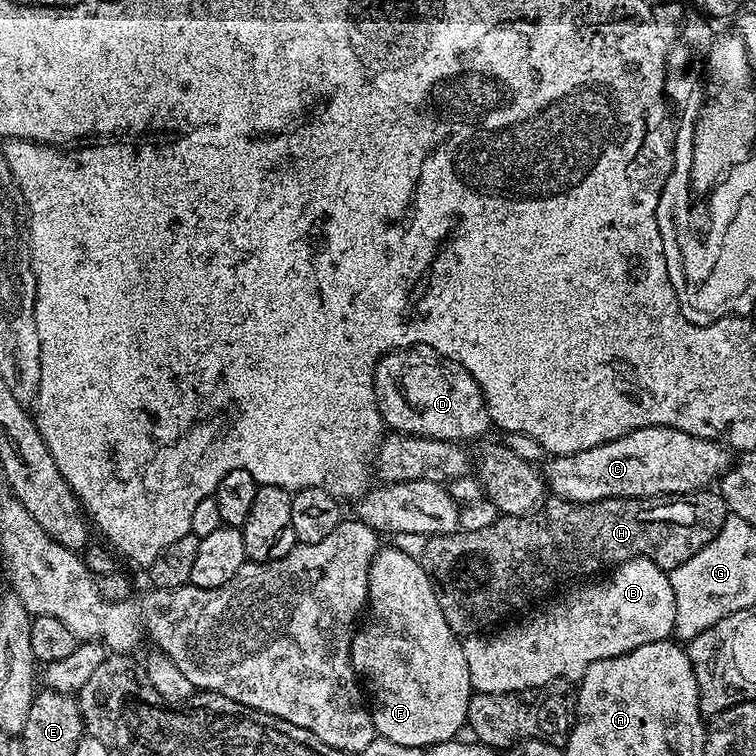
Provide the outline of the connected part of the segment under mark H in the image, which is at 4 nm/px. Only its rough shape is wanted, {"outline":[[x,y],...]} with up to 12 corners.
{"outline":[[716,490],[548,498],[418,559],[450,630],[499,625],[563,580],[682,566]]}

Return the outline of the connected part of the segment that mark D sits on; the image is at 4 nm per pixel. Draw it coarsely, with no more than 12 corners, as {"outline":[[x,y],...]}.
{"outline":[[416,344],[381,355],[375,396],[400,434],[490,428],[476,379]]}

